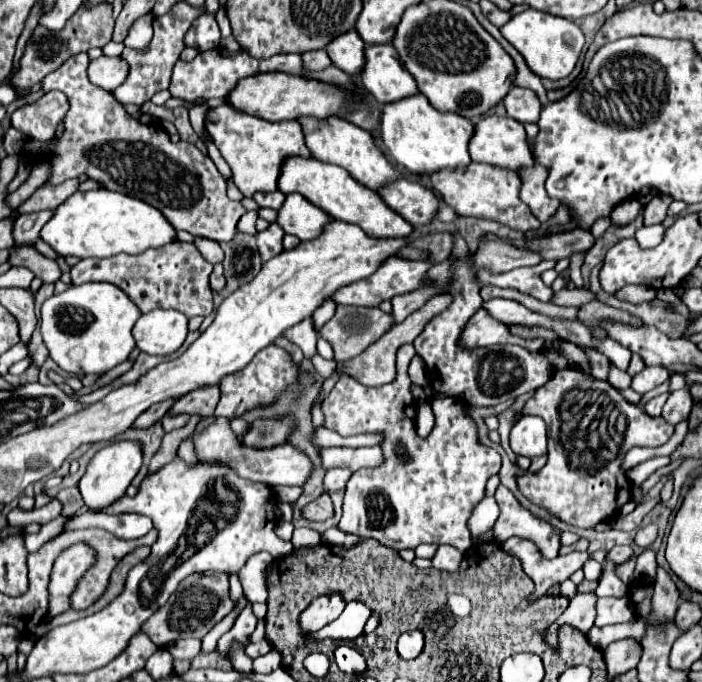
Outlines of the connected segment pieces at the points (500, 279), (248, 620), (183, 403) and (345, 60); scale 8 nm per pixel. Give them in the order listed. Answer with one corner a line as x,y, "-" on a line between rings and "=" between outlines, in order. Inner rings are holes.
541,261
539,265
533,267
523,267
523,269
513,269
507,273
493,275
489,271
481,271
479,277
483,279
483,285
497,285
497,287
513,287
519,289
521,293
527,293
539,301
551,301
553,299
553,289
547,287
541,281
541,273
547,269
553,269
555,261
=
247,601
247,605
245,605
245,609
241,611
241,615
237,617
233,629
227,631
227,633
219,639
217,649
219,649
223,655
229,657
229,647
231,647
229,643
231,643
233,639
239,639
243,645
247,645
247,637
253,633
255,625
257,625
257,617
255,617
255,613
253,613
253,609
251,609
251,601
=
207,385
207,389
195,389
175,401
169,413
197,413
211,417
219,403
219,385
=
355,29
331,41
331,45
327,45
327,53
331,61
345,73
351,73
355,77
361,75
365,67
365,43

